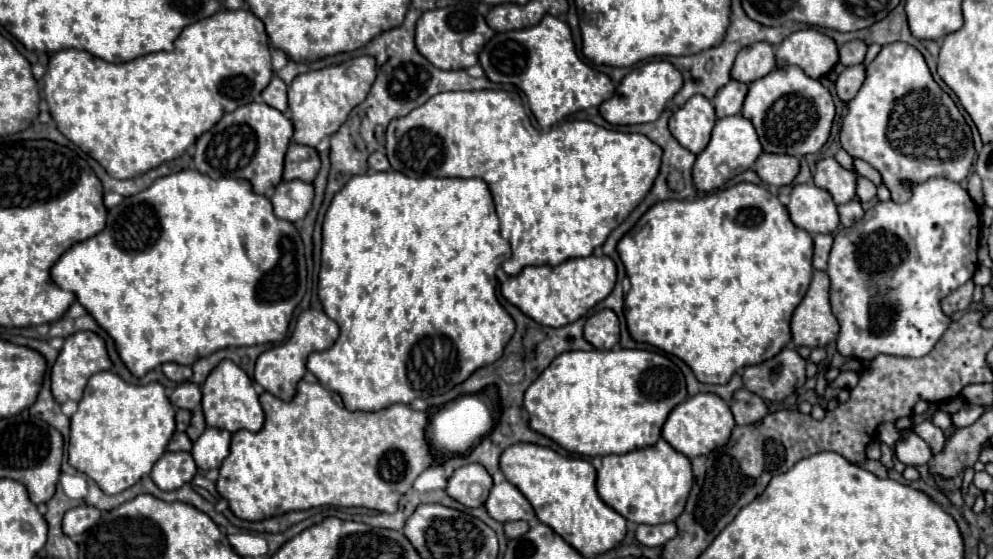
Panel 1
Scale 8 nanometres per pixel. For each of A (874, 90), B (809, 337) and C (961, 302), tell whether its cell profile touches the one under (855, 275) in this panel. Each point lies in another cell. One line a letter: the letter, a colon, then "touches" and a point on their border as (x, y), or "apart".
A: touches (935, 176)
B: touches (831, 305)
C: touches (947, 295)

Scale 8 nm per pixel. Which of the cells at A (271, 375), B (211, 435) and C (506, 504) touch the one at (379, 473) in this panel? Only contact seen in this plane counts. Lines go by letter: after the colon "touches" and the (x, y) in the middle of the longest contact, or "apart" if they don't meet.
A: touches (282, 398)
B: touches (228, 452)
C: apart

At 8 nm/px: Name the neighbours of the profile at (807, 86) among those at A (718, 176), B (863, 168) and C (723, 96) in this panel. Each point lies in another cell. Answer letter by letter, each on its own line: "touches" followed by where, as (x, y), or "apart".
A: touches (754, 129)
B: apart
C: touches (744, 99)

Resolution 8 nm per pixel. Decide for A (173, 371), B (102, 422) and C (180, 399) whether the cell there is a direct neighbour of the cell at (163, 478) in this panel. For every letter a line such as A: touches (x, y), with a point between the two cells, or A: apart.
A: apart
B: touches (155, 462)
C: apart

